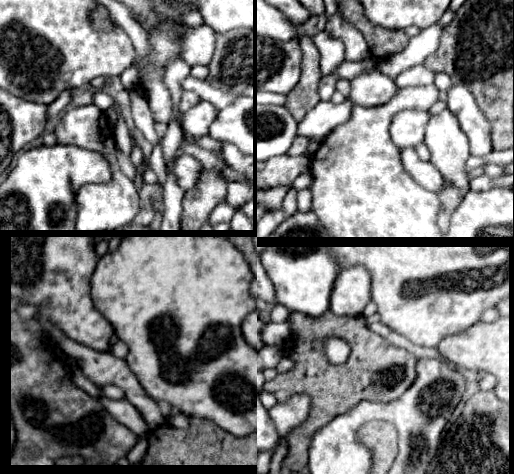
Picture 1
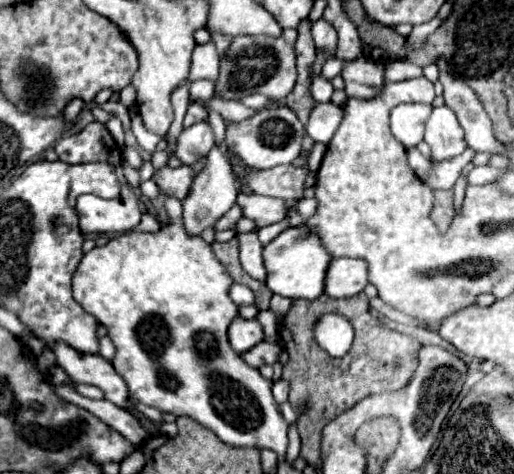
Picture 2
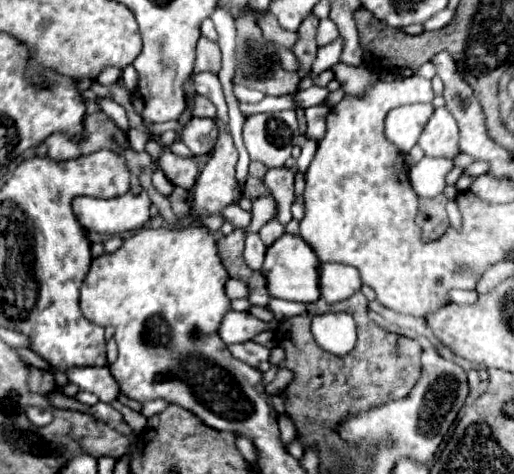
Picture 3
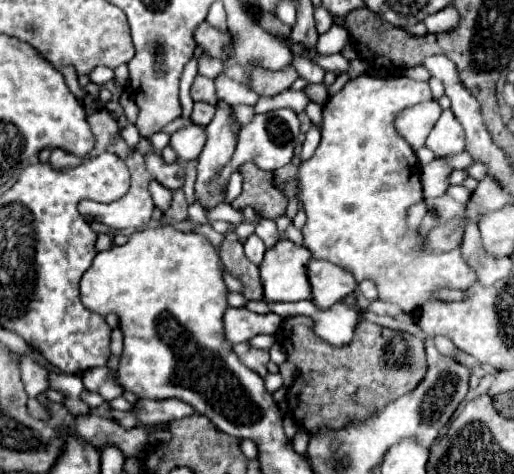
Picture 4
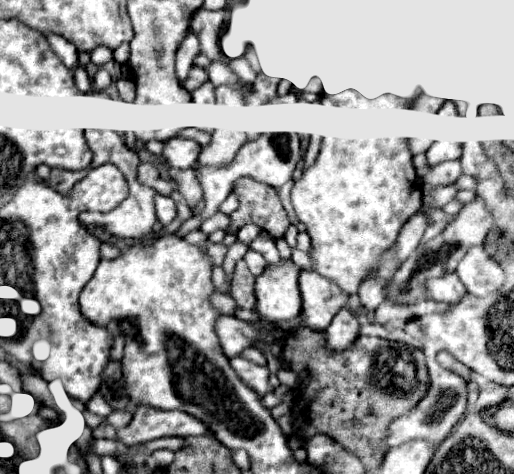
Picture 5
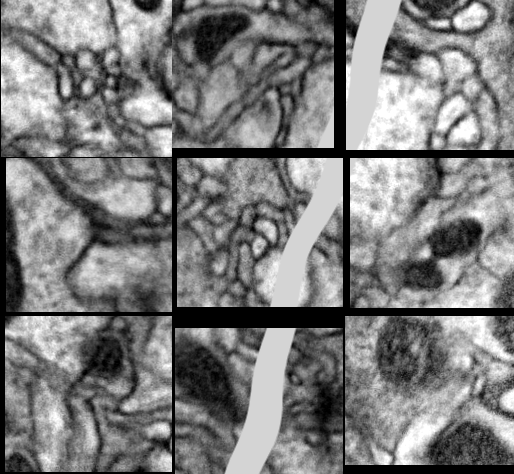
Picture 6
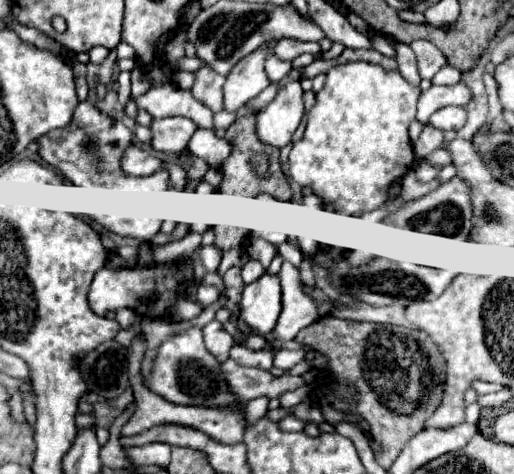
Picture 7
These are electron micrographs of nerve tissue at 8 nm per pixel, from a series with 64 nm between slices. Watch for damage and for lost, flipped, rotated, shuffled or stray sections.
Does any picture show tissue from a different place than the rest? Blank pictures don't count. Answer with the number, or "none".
none

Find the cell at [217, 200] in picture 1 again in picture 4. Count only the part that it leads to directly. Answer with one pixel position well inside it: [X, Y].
[222, 139]

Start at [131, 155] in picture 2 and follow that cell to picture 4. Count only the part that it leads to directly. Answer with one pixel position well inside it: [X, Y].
[132, 136]

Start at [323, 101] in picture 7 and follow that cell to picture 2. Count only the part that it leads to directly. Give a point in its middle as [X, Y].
[372, 204]

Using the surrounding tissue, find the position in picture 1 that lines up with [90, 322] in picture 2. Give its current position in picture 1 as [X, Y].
[108, 325]

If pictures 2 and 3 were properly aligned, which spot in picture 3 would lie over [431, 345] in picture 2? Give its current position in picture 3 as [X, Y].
[429, 351]

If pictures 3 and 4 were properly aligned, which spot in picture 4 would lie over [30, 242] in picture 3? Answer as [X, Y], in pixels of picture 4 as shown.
[33, 239]

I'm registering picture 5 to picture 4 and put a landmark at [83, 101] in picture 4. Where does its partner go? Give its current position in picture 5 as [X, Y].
[83, 85]

